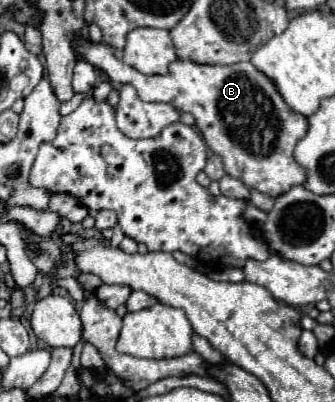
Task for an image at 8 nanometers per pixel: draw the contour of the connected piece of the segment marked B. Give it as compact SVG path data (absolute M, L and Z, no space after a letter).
M77 39L75 49L93 67L103 69L113 83L131 83L143 101L171 103L173 107L191 113L207 147L217 153L209 157L205 165L209 179L219 181L227 171L227 175L241 179L249 189L257 189L271 197L279 197L287 191L287 187L303 183L305 171L293 159L293 149L307 133L307 117L289 109L273 81L249 61L233 65L207 65L177 59L171 63L169 75L143 75L119 61L103 43Z

